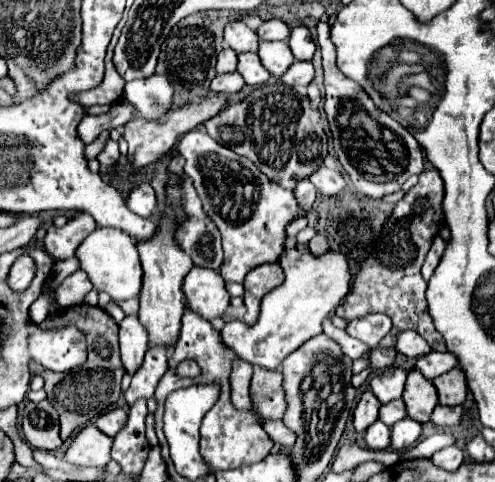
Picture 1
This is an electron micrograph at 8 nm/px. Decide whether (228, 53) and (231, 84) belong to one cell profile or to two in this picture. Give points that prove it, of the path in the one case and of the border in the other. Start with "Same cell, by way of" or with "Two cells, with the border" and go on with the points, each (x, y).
Two cells, with the border (217, 73), (223, 74), (237, 71)

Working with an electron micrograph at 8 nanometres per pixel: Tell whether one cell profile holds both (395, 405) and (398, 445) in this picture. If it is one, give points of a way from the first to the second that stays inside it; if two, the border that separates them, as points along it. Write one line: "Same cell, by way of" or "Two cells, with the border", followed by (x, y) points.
Two cells, with the border (391, 427), (394, 424), (396, 424), (396, 422), (399, 422), (400, 420), (403, 420), (407, 417)

